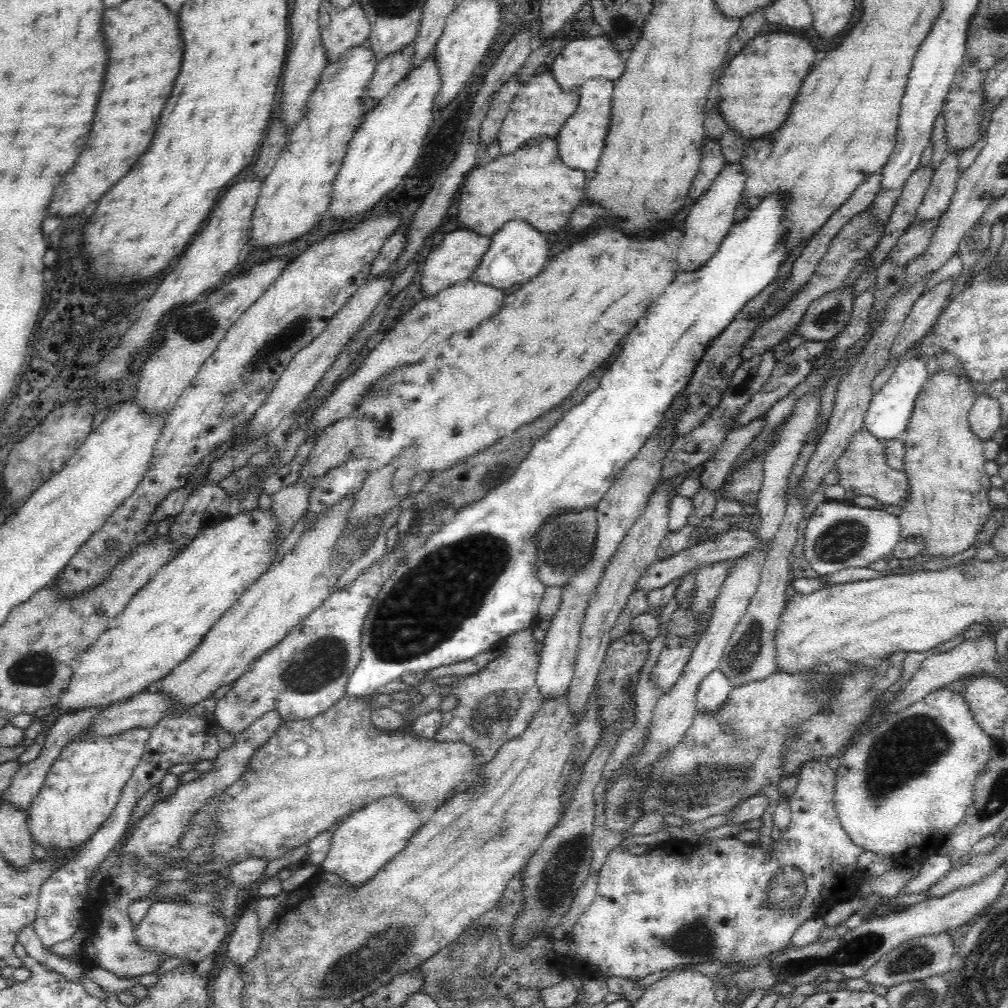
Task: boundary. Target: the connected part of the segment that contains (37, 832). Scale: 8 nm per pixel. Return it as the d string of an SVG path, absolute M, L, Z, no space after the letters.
M145 727L126 729L107 737L80 732L67 743L26 810L32 842L44 848L58 848L60 854L86 844L88 836L94 836L102 828L120 800L124 786L139 766L150 732Z

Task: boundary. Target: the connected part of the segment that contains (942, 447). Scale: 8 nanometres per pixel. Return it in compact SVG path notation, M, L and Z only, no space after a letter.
M938 369L923 384L905 430L907 439L904 442L903 470L908 481L908 502L900 504L902 513L898 518L902 524L902 538L924 536L924 554L950 558L968 550L973 546L980 528L990 518L991 476L984 471L987 460L983 455L982 439L972 434L968 423L968 412L977 396L971 386L966 376Z

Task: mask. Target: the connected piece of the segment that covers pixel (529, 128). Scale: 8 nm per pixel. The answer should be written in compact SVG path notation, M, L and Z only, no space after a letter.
M546 68L544 73L532 76L518 88L497 134L502 154L512 154L514 150L519 150L537 137L555 138L576 108L577 91L562 91L550 70Z

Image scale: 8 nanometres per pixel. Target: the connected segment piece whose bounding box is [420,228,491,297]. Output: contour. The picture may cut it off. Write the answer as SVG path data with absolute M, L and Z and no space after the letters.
M457 228L445 234L442 243L432 247L432 252L425 257L420 280L422 293L428 293L432 297L439 294L441 290L470 279L473 271L482 262L482 256L488 250L490 242L491 237L481 237L466 228Z

